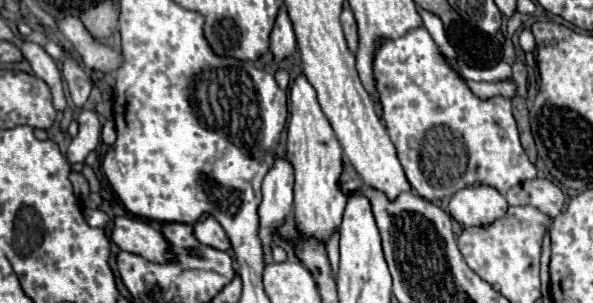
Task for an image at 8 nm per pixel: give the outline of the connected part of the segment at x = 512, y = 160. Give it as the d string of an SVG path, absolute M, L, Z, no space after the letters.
M420 27L406 37L382 41L374 57L374 77L384 105L384 123L396 147L400 165L416 189L428 201L454 195L464 185L490 185L502 195L520 181L538 175L524 153L510 99L492 97L480 101L452 73L430 33Z

